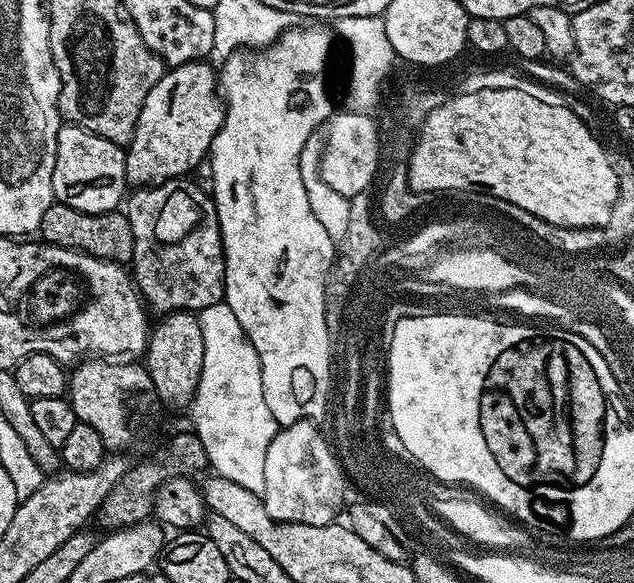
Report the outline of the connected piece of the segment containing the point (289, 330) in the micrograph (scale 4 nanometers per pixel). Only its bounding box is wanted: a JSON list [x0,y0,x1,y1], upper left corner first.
[208,23,336,421]

